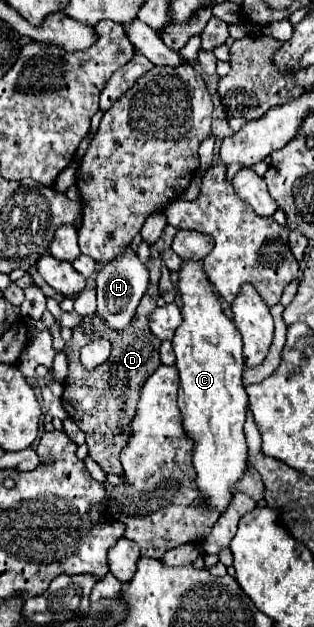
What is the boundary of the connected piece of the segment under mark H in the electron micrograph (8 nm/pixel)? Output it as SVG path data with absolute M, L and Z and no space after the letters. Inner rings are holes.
M128 246L120 256L110 260L102 266L102 270L96 274L96 292L98 292L98 310L96 314L108 322L110 328L126 328L132 320L132 314L136 312L140 298L144 296L148 288L148 270L138 260L136 252Z

